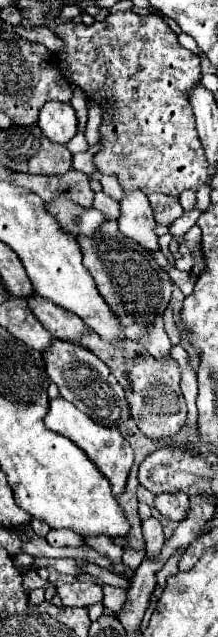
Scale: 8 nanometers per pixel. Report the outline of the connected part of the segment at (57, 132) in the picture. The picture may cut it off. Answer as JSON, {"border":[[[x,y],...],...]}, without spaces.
{"border":[[[47,101],[39,113],[37,125],[51,141],[69,143],[77,133],[77,115],[69,103]]]}

